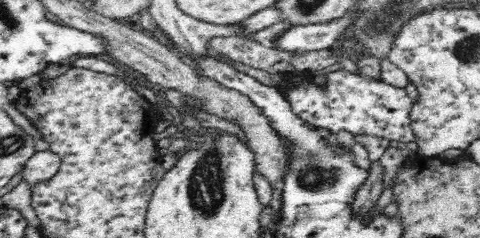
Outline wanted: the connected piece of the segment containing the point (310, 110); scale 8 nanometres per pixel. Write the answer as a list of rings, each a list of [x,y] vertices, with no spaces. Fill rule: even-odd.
[[[343,67],[336,68],[336,71],[328,72],[328,80],[324,80],[324,88],[320,88],[320,84],[316,84],[316,80],[313,80],[313,72],[315,70],[296,70],[296,72],[279,72],[276,70],[276,73],[280,73],[284,76],[284,82],[280,86],[276,87],[277,90],[280,90],[280,94],[284,96],[284,100],[290,104],[292,113],[296,114],[296,117],[299,117],[312,126],[312,128],[324,128],[324,130],[330,130],[332,132],[351,132],[354,134],[372,134],[372,136],[380,136],[384,139],[396,140],[403,143],[408,143],[411,141],[416,142],[415,133],[411,129],[411,118],[410,112],[412,106],[416,104],[416,100],[412,100],[412,96],[408,96],[408,92],[405,92],[402,88],[396,88],[396,84],[385,84],[384,80],[368,80],[368,77],[360,75],[360,72],[350,72],[343,69]],[[293,76],[299,76],[299,80],[296,80],[296,84],[292,84],[291,78]]]

